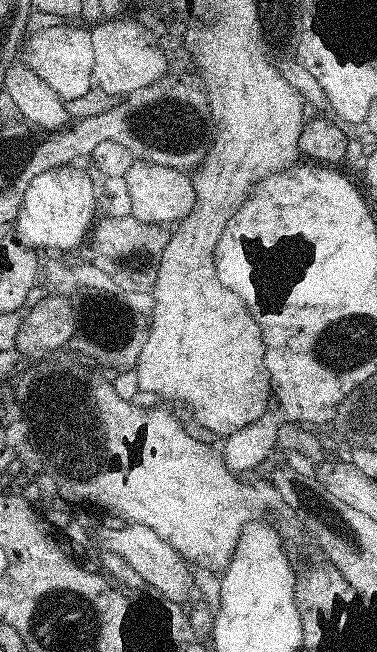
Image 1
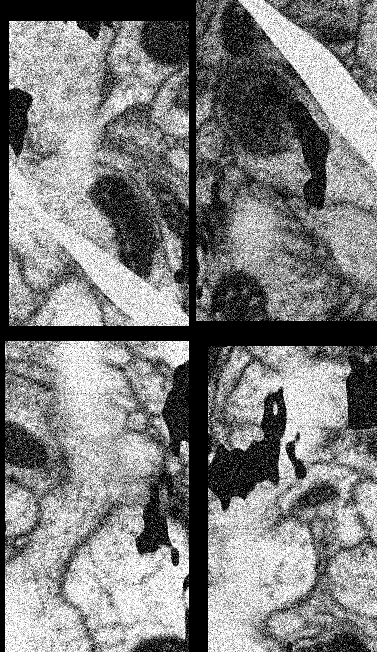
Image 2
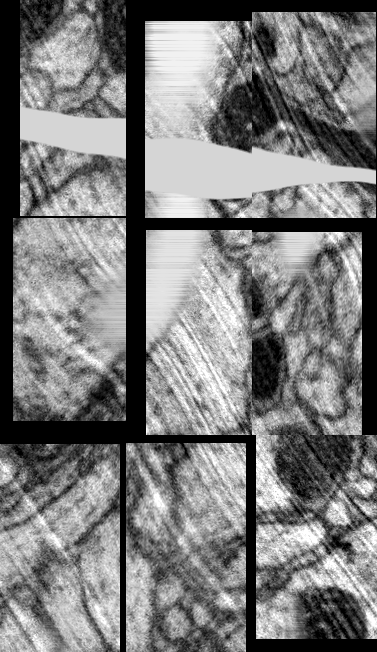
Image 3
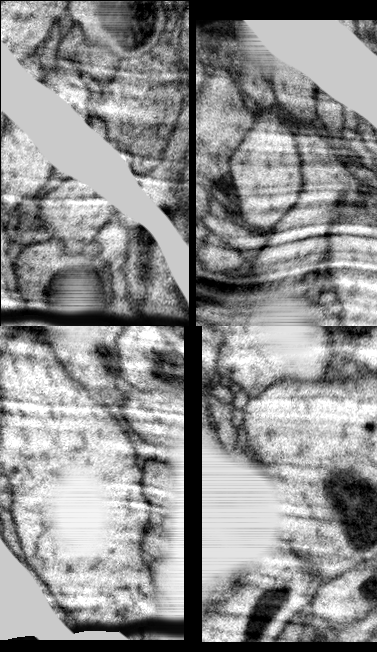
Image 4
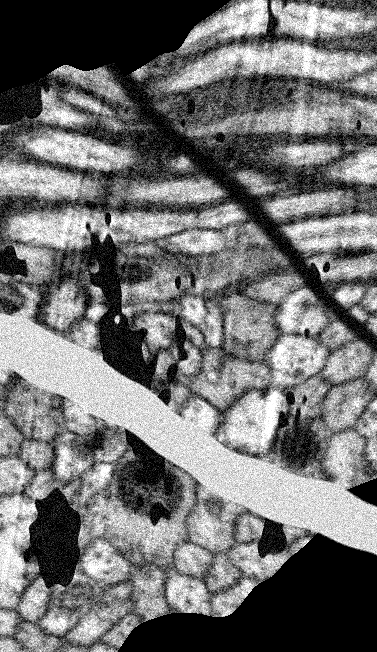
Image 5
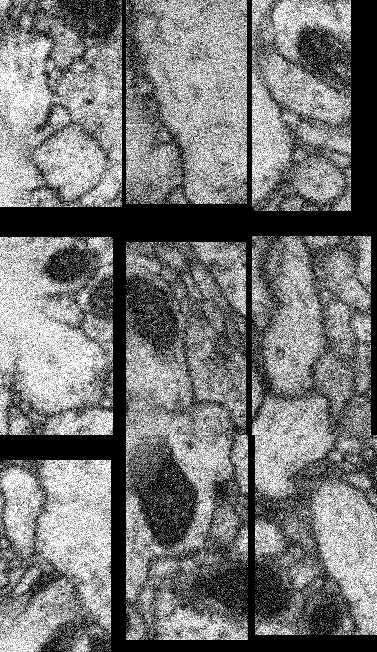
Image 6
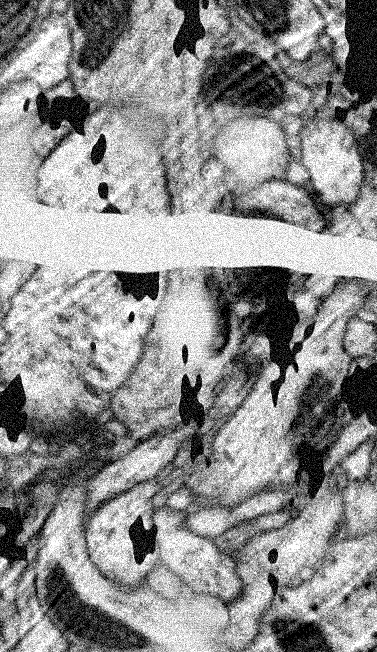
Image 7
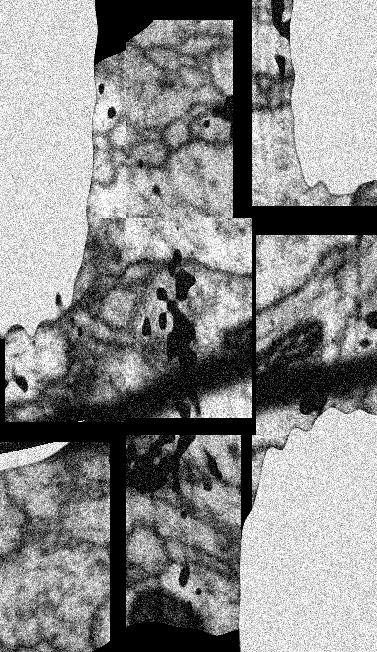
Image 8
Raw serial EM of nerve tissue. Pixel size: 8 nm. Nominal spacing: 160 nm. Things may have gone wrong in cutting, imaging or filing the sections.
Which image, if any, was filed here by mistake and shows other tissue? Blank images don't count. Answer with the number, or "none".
5

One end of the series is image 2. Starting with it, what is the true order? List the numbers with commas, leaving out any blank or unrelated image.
2, 1, 3, 7, 8, 4, 6

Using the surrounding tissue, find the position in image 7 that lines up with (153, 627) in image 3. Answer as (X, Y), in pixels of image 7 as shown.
(154, 596)

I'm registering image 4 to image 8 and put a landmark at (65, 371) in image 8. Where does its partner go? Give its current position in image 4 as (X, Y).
(230, 161)

